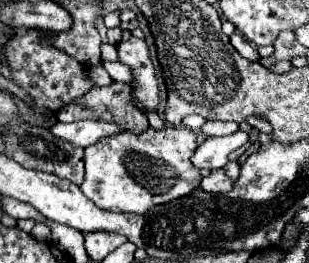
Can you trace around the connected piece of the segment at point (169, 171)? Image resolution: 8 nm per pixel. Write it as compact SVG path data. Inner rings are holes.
M165 128L153 130L135 136L131 132L121 132L115 136L107 136L85 148L85 180L81 184L81 192L99 208L111 212L133 212L145 214L155 204L165 204L175 198L187 196L201 182L199 170L191 164L191 156L197 150L197 132L187 128Z

